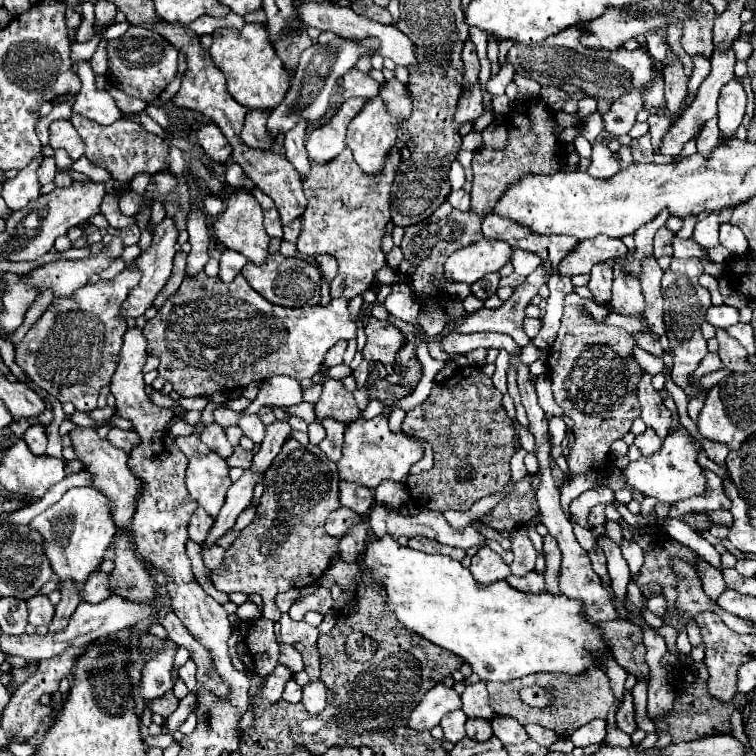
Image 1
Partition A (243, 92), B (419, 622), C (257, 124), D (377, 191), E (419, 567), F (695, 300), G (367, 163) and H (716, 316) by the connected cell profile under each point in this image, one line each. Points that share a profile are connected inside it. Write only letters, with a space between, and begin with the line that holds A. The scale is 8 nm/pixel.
A
B E
C
D
F
G
H

